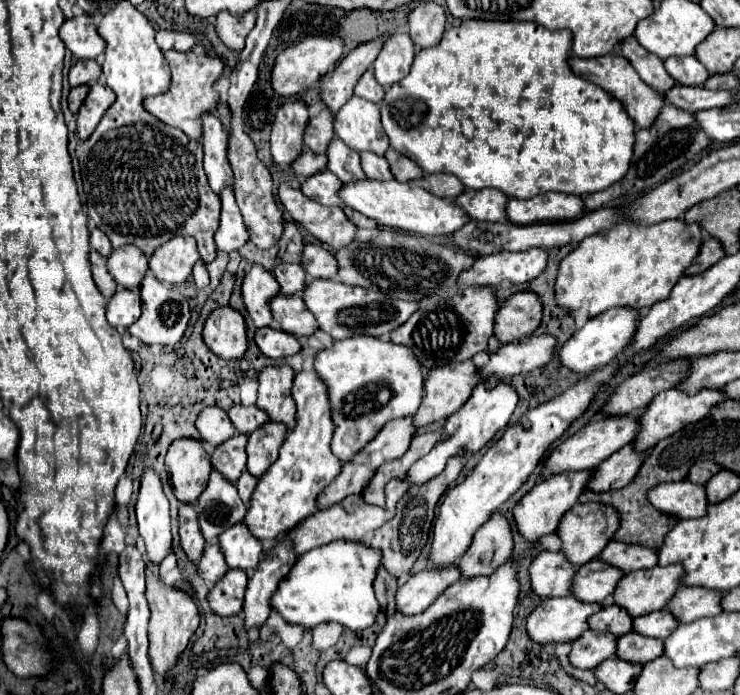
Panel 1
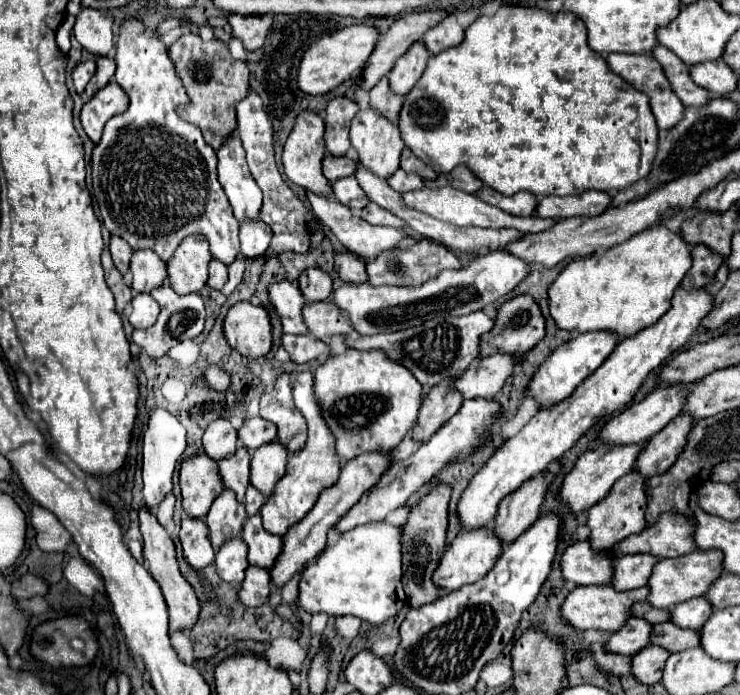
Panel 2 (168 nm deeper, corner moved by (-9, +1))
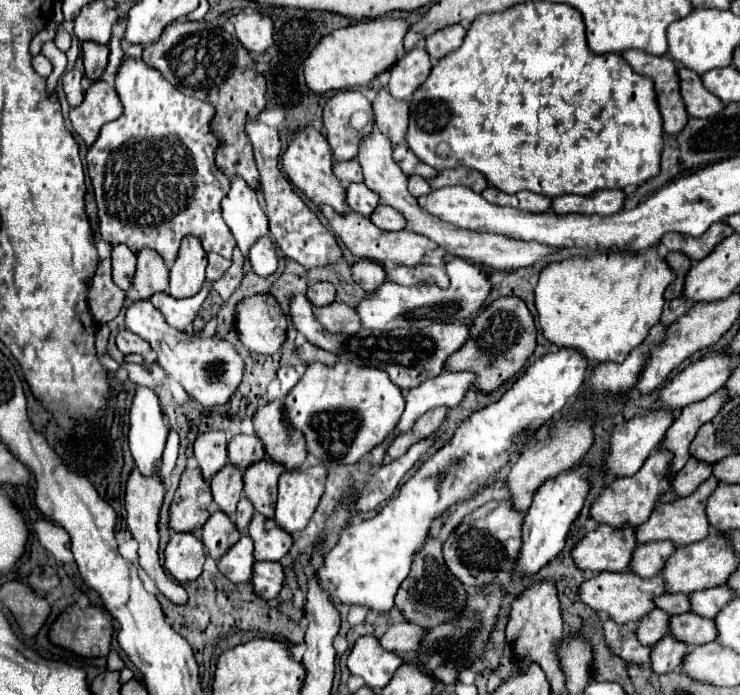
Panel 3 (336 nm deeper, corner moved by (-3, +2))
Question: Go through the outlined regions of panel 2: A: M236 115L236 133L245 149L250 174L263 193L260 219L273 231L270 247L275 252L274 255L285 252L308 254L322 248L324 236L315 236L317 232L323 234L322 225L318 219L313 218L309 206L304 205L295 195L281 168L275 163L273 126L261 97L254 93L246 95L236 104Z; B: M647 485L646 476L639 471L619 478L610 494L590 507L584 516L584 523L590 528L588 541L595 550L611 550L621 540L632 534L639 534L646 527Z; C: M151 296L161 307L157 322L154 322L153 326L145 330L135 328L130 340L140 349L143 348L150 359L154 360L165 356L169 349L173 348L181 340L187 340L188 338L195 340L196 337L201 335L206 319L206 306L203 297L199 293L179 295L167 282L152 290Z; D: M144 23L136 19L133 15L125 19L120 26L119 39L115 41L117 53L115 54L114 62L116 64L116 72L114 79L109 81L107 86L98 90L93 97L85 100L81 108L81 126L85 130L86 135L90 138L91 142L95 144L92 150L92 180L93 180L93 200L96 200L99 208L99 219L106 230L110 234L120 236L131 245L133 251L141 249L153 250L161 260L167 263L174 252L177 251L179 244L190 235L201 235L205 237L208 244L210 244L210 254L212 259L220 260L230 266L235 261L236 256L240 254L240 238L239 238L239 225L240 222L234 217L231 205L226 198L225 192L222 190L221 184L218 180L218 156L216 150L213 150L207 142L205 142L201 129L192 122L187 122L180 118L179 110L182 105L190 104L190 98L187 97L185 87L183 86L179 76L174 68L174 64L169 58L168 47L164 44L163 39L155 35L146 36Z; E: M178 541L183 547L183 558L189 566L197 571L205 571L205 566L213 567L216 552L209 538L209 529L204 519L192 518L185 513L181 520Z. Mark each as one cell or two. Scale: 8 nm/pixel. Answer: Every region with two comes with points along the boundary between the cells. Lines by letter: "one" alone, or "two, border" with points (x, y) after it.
A: one
B: one
C: one
D: two, border (113, 79), (127, 96), (127, 107), (114, 115), (104, 125), (101, 137), (95, 145)
E: one

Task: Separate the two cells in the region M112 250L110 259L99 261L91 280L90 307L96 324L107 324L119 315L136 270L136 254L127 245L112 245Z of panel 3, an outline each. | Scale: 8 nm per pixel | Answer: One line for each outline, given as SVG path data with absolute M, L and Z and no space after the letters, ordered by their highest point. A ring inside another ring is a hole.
M124 244L112 245L112 250L110 261L113 282L127 292L132 288L132 277L136 270L136 254Z
M109 258L99 261L91 282L91 312L96 324L107 324L119 315L126 298L126 291L117 287L113 282L112 263Z

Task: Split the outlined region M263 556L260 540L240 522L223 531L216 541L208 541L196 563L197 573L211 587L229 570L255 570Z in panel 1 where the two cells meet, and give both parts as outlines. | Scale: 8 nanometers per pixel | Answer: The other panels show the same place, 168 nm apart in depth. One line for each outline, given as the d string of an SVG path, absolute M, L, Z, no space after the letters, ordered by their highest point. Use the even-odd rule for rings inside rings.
M240 522L223 531L219 538L219 547L223 552L229 570L253 571L263 559L260 540L255 539L248 526Z
M218 540L208 541L197 565L197 573L209 587L214 586L229 571Z

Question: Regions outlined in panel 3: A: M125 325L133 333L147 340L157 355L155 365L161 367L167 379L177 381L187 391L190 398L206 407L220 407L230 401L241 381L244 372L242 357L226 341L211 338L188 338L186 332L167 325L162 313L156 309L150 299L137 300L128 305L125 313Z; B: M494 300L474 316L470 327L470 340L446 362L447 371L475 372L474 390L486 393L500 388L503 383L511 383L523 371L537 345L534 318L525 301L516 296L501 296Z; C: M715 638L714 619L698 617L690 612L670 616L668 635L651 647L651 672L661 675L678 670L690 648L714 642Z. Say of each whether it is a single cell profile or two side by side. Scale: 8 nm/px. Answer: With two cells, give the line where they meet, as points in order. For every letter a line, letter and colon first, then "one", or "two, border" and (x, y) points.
A: one
B: one
C: two, border (667, 635), (678, 640), (689, 648)

